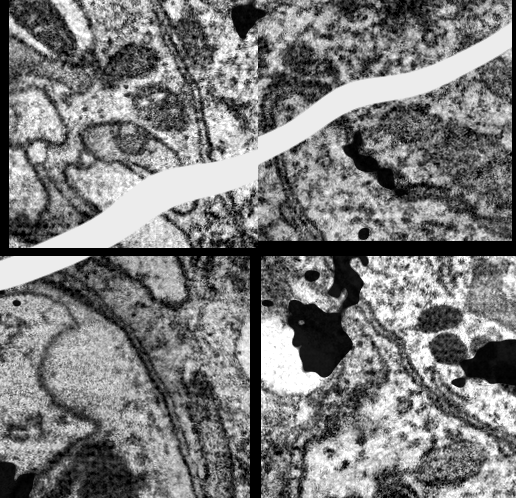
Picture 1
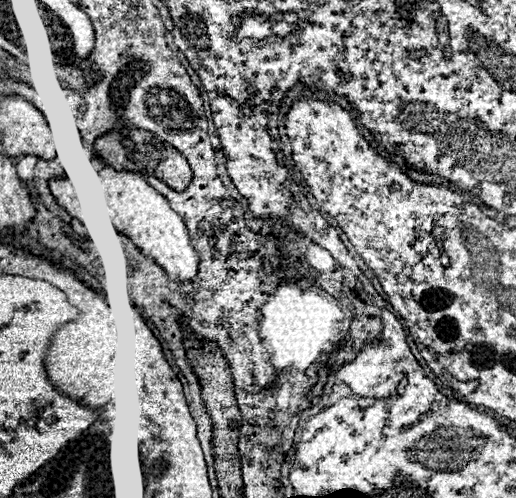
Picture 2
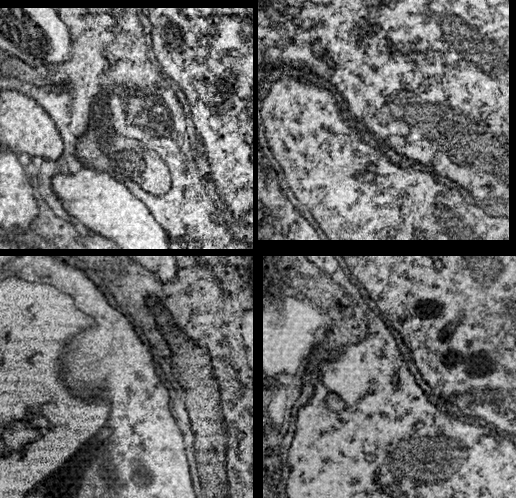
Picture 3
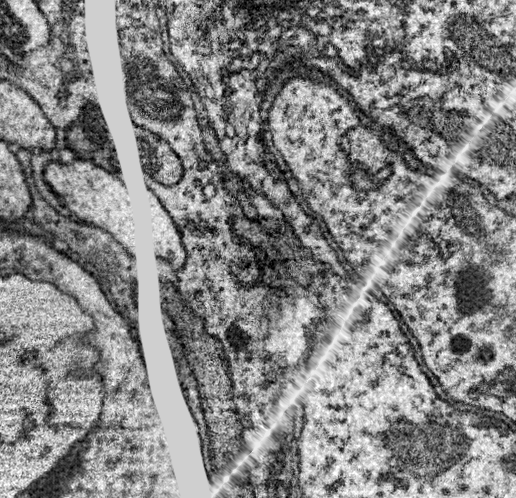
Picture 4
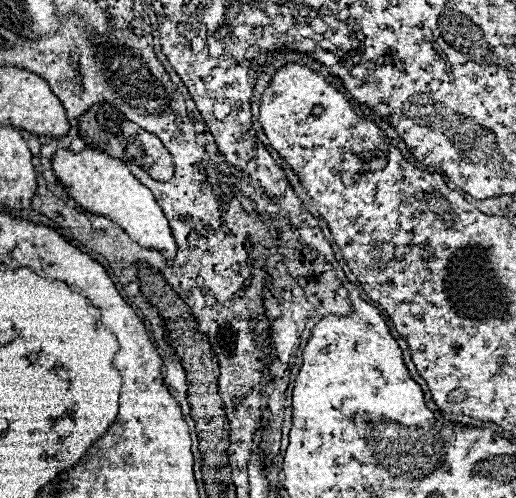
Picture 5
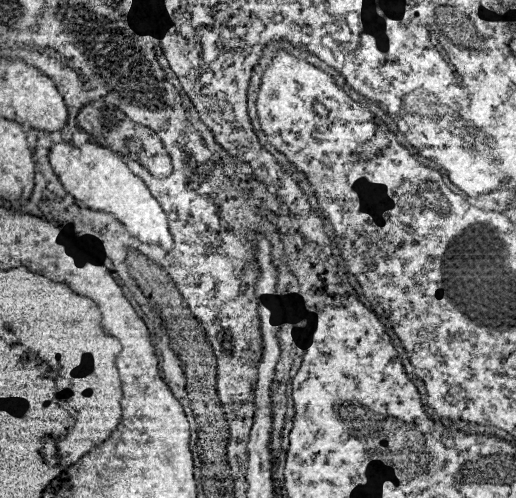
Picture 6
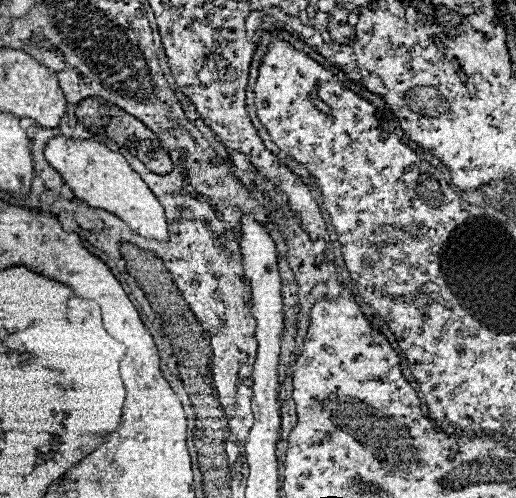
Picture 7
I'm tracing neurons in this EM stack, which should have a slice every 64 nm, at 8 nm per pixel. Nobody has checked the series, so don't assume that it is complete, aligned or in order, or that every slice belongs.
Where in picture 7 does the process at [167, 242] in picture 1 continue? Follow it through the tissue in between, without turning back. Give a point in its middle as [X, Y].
[100, 176]

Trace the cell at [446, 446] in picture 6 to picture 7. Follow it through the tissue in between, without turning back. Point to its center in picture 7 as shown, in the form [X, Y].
[363, 453]

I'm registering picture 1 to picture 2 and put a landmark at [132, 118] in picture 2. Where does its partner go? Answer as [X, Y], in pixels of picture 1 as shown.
[121, 108]

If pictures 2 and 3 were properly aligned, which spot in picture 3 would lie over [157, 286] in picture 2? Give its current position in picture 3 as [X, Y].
[144, 294]

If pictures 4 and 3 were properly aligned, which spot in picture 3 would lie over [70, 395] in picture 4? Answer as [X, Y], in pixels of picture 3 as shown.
[79, 395]

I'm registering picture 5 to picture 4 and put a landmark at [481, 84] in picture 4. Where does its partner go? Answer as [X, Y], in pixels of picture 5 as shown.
[471, 83]

